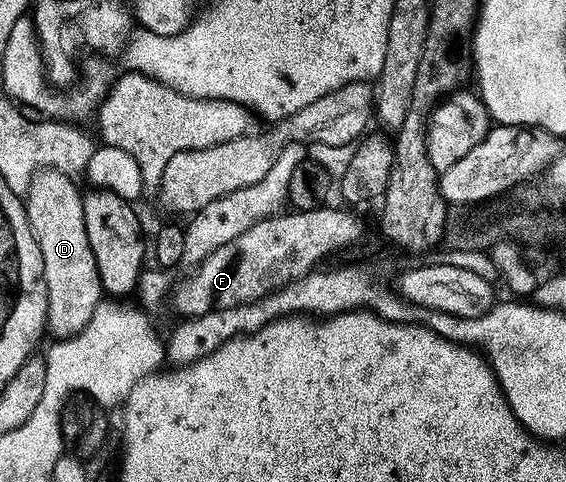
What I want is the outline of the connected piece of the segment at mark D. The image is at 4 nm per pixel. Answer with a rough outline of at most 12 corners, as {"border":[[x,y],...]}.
{"border":[[45,168],[24,198],[42,253],[45,323],[79,333],[104,292],[83,197]]}

